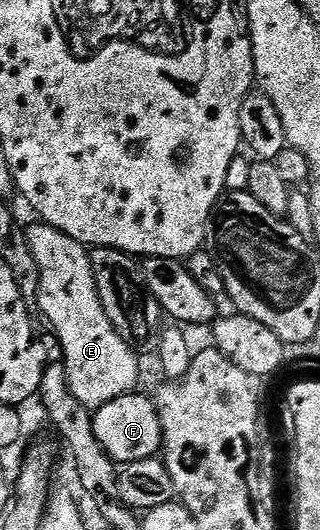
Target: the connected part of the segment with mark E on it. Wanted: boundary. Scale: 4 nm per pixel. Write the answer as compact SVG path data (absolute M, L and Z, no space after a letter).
M37 222L32 229L28 229L29 245L31 246L31 254L35 254L35 262L39 266L39 306L41 307L42 317L53 327L53 332L57 335L57 340L61 343L61 352L63 361L67 370L67 382L70 383L71 393L75 398L90 410L96 410L104 406L107 402L115 402L115 398L123 398L130 395L134 391L133 388L137 384L137 379L141 376L141 364L137 361L138 353L130 344L123 342L121 335L115 330L115 326L111 326L111 318L107 318L107 314L103 310L103 302L99 298L99 290L95 286L95 274L91 270L91 258L89 257L90 249L84 244L80 244L75 238L71 238L67 234L63 234L58 228L53 228L50 224Z

